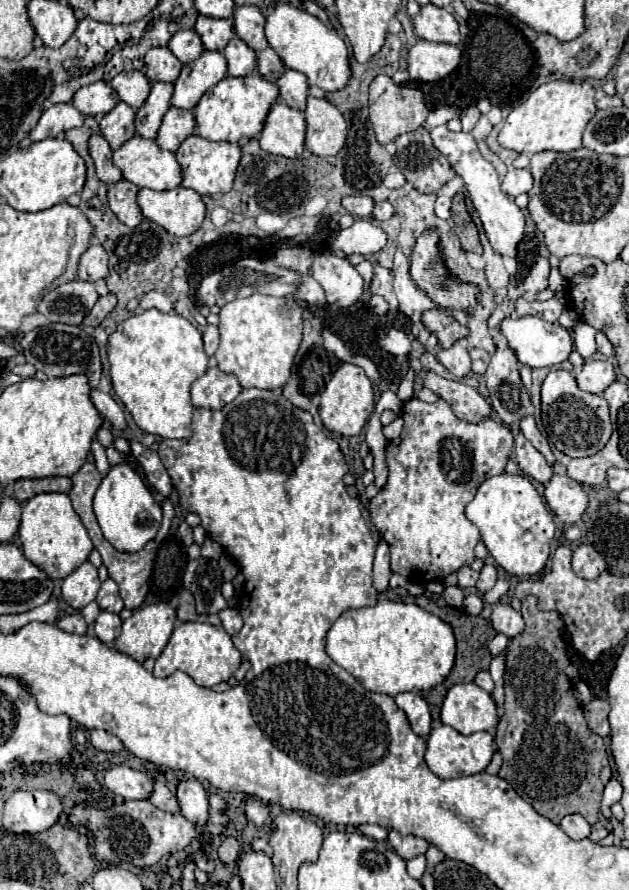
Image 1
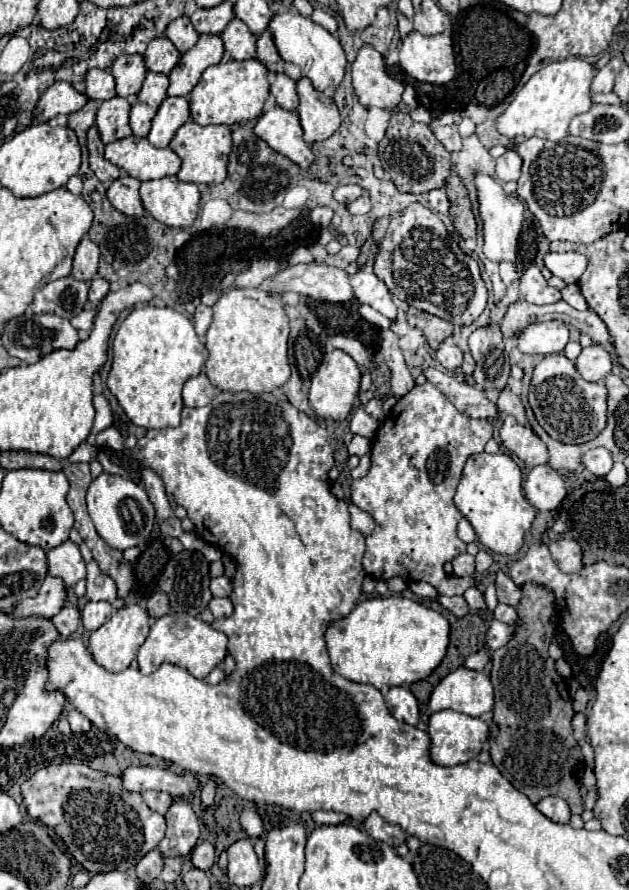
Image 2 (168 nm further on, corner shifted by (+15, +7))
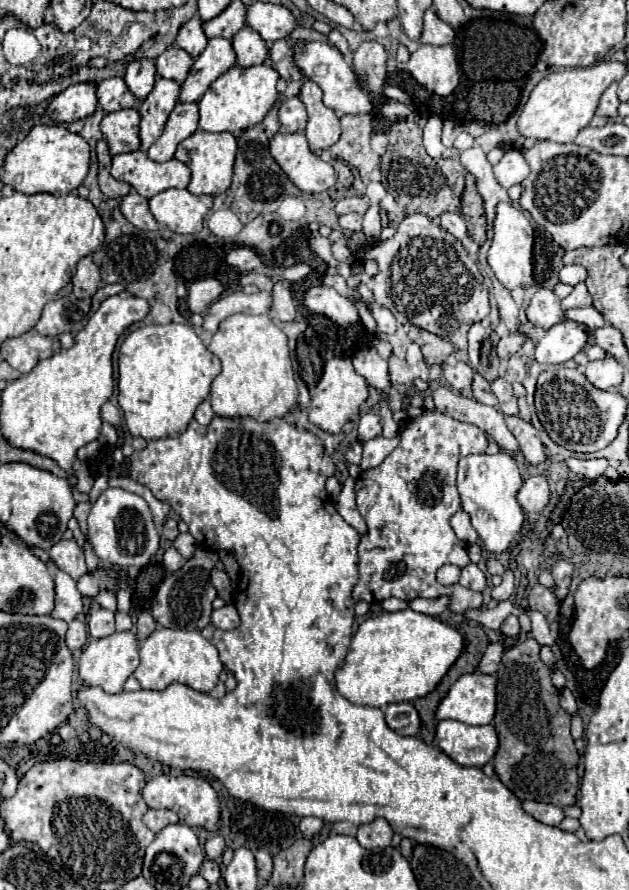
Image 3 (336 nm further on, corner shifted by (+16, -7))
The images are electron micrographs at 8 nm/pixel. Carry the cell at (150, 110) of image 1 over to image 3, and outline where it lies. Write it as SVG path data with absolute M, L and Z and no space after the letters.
M156 78L156 84L152 88L152 92L148 94L148 98L142 100L140 106L140 150L146 152L162 134L164 124L174 108L174 104L178 102L178 94L180 94L180 84L176 84L174 80L164 80L164 78Z

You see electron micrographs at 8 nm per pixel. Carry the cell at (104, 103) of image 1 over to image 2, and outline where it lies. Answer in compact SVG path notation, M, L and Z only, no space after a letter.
M89 70L85 76L85 82L87 82L85 94L91 100L103 102L115 96L115 78L109 70Z

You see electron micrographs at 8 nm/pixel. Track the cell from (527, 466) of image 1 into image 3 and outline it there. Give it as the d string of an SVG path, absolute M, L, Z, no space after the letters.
M508 416L506 426L514 434L514 438L518 440L520 454L526 458L526 462L530 466L540 466L542 462L546 462L546 452L540 442L538 430L530 422L520 420L518 416Z

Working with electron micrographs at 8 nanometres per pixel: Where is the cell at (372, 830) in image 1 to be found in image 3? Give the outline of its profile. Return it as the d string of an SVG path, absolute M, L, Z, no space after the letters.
M308 816L308 818L300 820L300 830L302 830L302 834L304 834L306 840L316 838L318 832L322 830L322 826L324 826L324 822L320 818L314 818L314 816Z

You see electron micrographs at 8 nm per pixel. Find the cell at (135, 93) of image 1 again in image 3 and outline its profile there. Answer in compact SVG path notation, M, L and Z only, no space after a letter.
M132 60L128 66L126 66L126 74L124 74L124 82L128 86L128 90L144 100L154 82L156 82L156 66L152 60Z

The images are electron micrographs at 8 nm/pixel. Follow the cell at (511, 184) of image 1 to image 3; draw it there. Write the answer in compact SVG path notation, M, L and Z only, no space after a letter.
M506 150L504 158L494 166L494 176L502 188L520 184L528 176L530 168L520 150Z

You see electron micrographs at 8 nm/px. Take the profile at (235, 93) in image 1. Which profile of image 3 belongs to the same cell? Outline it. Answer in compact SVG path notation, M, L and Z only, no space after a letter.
M260 64L252 68L234 66L218 80L210 84L202 100L198 102L200 108L200 128L206 132L230 132L236 134L250 126L256 126L264 120L266 112L278 100L276 92L278 72L270 64Z

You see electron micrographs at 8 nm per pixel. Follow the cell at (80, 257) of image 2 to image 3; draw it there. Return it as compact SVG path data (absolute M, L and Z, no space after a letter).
M84 256L78 262L76 274L72 276L72 284L74 284L74 296L92 298L96 294L98 284L100 284L100 270L94 264L92 256Z

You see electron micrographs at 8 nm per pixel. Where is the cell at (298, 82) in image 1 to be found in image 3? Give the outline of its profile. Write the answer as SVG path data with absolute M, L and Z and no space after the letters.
M292 96L292 98L288 98L288 100L284 100L280 104L278 120L288 132L304 130L304 126L306 126L306 110L304 110L304 104L300 102L298 96Z

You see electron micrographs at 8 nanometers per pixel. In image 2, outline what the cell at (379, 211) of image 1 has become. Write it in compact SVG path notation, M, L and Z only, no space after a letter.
M367 194L359 196L355 202L347 204L347 210L349 210L349 214L367 214L367 212L371 210L371 202L369 202L369 196L367 196Z

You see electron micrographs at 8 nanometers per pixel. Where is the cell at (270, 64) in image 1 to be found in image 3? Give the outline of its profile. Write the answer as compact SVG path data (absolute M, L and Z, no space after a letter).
M276 40L270 46L270 60L272 60L272 68L280 74L282 80L292 82L302 78L300 70L292 64L292 48L288 46L286 40Z

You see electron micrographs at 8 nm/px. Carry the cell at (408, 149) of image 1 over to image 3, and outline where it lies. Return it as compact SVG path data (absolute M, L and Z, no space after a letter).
M398 120L392 124L388 140L388 150L380 162L382 184L402 208L410 214L422 212L428 218L436 218L446 210L460 210L460 192L464 190L466 170L458 160L430 158L422 146L422 128L414 120Z

